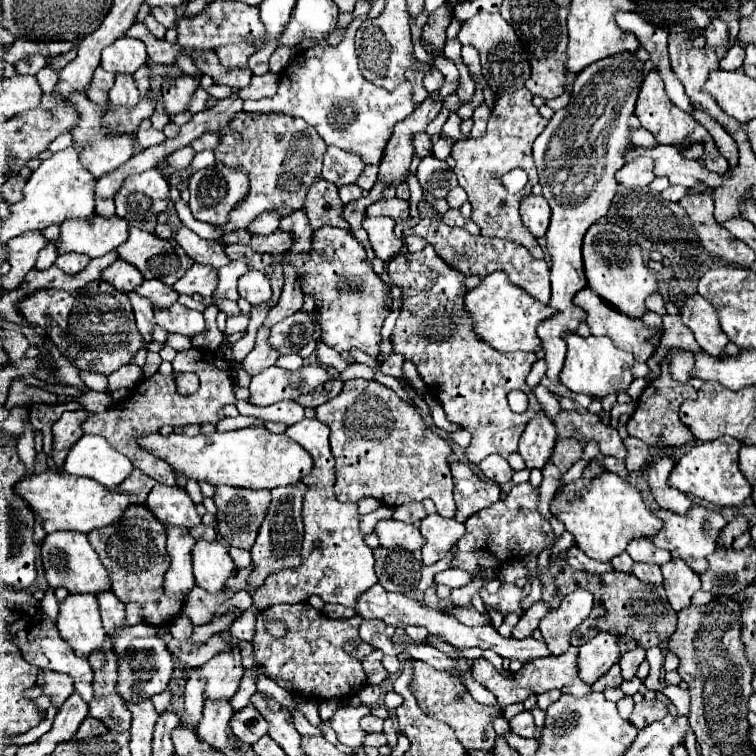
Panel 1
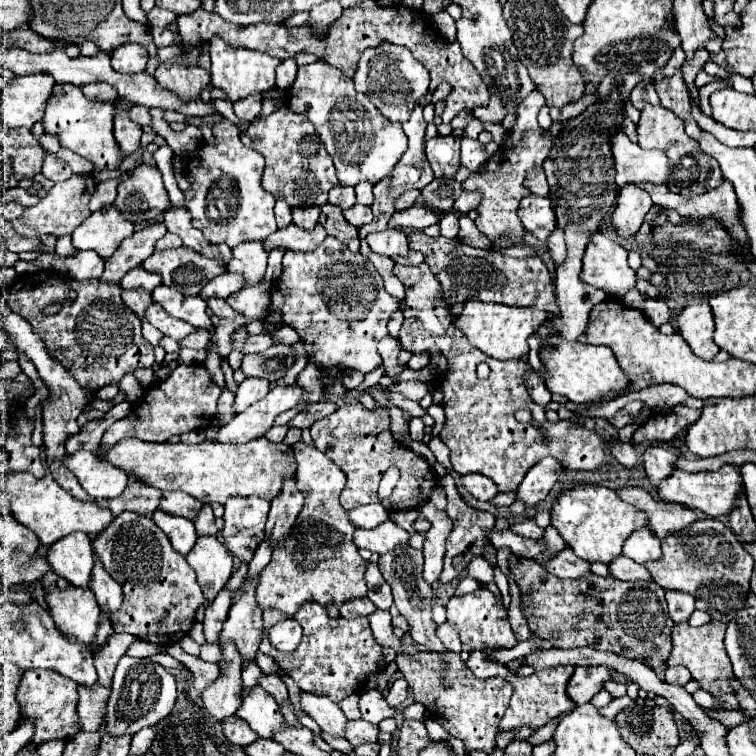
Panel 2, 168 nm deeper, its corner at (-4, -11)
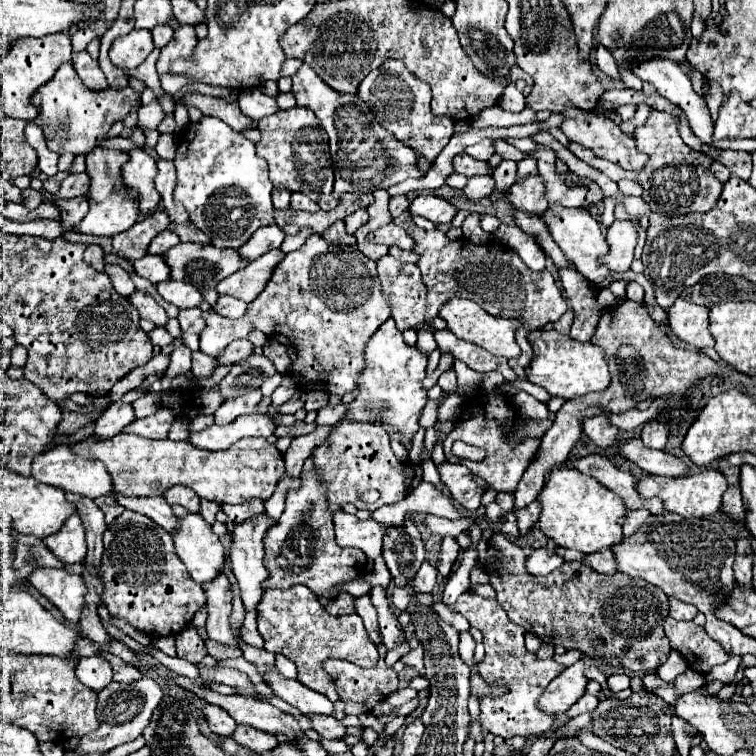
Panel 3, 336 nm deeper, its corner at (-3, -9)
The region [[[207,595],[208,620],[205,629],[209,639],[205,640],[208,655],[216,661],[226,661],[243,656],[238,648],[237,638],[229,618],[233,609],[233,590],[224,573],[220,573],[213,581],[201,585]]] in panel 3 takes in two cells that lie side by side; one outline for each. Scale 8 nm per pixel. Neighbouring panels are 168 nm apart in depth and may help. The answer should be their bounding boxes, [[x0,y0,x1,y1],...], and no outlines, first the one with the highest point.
[[201,572,238,648],[205,638,243,661]]

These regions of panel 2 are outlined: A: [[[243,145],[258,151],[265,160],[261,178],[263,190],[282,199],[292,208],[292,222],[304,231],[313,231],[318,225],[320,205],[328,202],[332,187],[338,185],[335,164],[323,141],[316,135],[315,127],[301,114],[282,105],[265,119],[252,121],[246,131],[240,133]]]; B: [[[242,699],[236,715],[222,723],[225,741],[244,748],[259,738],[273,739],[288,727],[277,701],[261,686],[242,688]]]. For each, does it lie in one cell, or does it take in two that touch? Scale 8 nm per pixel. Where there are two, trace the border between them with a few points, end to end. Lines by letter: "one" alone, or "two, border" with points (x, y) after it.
A: two, border (319, 206), (305, 206), (292, 208)
B: two, border (236, 713), (247, 725), (259, 737)

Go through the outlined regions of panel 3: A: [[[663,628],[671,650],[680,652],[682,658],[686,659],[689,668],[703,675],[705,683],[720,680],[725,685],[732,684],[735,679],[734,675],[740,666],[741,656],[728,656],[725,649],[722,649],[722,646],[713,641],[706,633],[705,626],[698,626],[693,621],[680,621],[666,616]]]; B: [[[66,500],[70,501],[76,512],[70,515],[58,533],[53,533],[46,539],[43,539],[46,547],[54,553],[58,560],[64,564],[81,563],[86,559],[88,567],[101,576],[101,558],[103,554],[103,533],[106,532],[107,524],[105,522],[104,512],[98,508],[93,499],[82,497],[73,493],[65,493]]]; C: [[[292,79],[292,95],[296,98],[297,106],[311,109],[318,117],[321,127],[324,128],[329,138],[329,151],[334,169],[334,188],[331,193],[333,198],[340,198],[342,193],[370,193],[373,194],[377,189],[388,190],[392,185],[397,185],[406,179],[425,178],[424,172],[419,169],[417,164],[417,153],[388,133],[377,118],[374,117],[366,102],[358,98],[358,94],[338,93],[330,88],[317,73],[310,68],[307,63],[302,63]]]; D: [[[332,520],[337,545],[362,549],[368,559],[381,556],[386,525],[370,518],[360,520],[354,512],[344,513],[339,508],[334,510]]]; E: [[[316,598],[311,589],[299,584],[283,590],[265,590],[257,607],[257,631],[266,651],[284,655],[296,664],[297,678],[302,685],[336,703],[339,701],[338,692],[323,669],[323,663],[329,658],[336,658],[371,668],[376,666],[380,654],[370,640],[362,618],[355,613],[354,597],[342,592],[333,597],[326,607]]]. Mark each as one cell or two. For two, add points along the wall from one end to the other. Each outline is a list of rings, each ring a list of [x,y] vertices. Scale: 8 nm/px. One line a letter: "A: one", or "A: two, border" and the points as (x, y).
A: two, border (729, 657), (712, 667), (703, 676)
B: two, border (76, 512), (84, 527), (86, 541), (85, 558)
C: one
D: one
E: two, border (322, 608), (334, 615), (354, 612)

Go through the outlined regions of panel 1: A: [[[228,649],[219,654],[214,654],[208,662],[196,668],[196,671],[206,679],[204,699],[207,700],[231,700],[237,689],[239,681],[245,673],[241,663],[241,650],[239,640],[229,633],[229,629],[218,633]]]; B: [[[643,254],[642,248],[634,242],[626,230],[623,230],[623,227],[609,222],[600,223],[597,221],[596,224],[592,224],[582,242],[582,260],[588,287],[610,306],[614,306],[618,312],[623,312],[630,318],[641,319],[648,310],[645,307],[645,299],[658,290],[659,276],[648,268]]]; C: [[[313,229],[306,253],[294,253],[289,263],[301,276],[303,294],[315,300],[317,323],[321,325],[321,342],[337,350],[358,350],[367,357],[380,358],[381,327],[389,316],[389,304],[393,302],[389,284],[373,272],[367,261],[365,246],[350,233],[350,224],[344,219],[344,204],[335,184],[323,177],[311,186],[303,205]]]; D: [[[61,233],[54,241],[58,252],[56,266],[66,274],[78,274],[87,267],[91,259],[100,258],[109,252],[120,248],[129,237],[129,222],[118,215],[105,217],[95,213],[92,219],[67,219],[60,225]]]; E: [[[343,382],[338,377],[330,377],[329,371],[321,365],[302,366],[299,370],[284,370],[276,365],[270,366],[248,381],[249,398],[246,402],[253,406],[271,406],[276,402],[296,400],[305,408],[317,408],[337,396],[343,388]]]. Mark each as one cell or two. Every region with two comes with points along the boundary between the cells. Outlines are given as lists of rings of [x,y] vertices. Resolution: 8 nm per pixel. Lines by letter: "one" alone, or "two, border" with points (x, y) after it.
A: one
B: one
C: two, border (313, 231), (322, 225), (331, 225), (349, 232)
D: two, border (58, 255), (75, 251), (92, 258)
E: two, border (330, 378), (312, 390), (295, 399)

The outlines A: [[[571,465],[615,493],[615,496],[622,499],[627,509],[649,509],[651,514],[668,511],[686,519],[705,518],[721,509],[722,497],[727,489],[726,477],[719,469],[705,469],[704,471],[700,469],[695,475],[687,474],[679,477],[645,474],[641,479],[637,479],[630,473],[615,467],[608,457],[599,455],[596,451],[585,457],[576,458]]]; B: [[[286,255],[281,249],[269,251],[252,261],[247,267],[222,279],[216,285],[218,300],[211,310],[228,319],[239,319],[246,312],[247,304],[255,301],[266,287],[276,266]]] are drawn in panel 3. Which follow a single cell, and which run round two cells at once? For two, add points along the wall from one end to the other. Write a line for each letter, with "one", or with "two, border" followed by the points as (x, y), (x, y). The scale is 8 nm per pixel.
A: two, border (638, 479), (634, 483), (635, 490), (644, 498), (655, 496), (662, 502), (665, 510)
B: two, border (219, 295), (229, 294), (246, 304)

